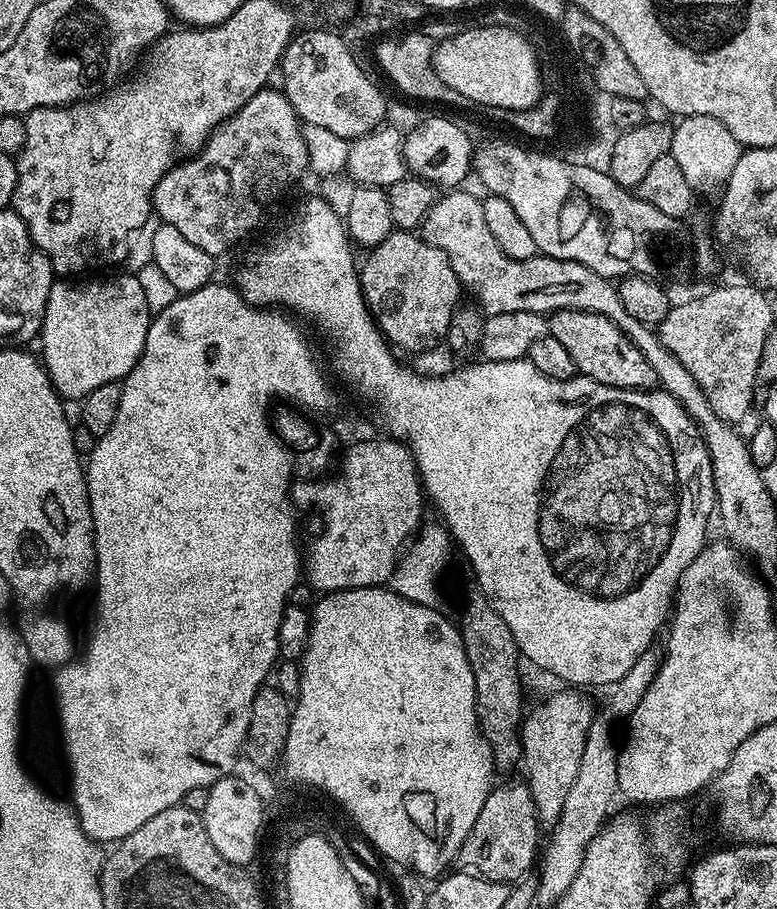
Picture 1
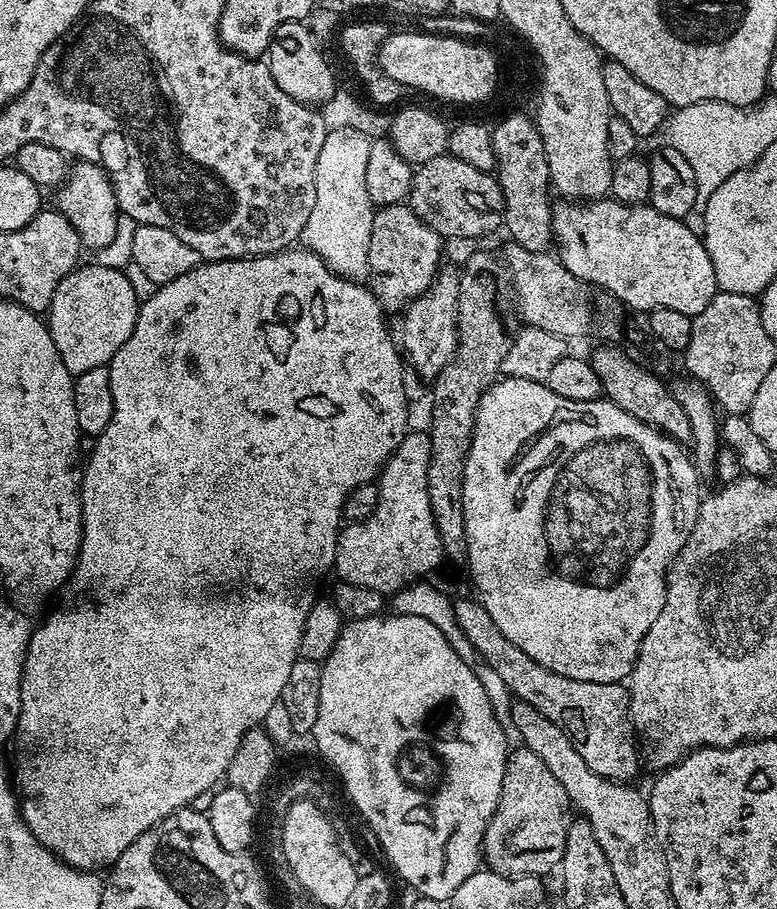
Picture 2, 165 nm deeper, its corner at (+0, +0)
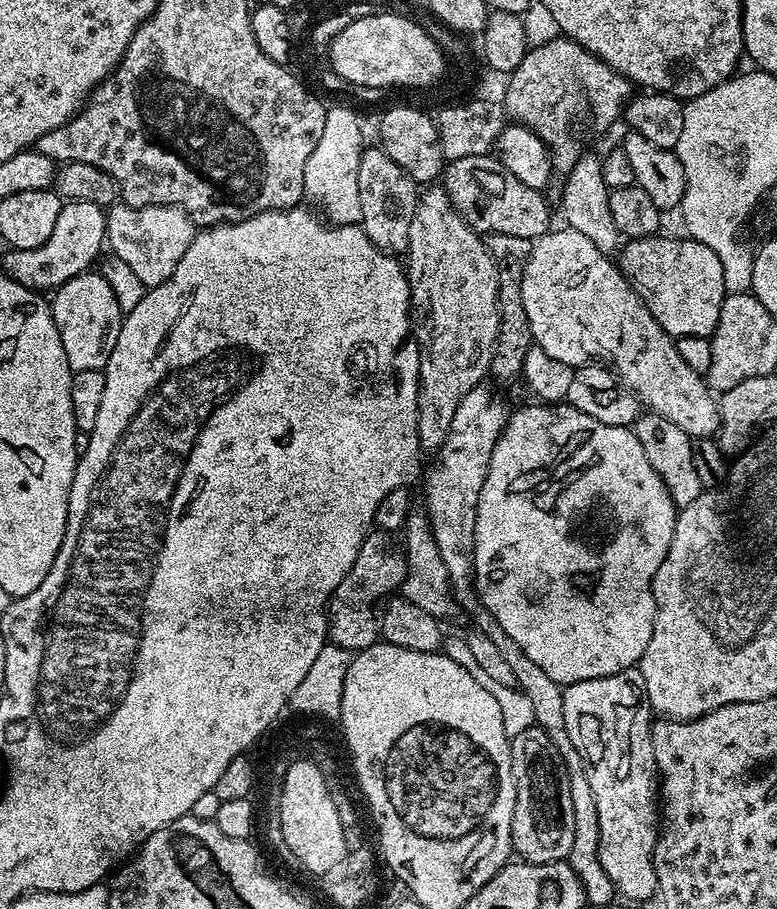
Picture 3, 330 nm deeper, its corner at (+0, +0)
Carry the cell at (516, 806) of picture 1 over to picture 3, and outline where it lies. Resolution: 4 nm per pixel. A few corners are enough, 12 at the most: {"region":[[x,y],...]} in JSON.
{"region":[[537,726],[511,737],[512,851],[567,861],[574,805],[562,754]]}

